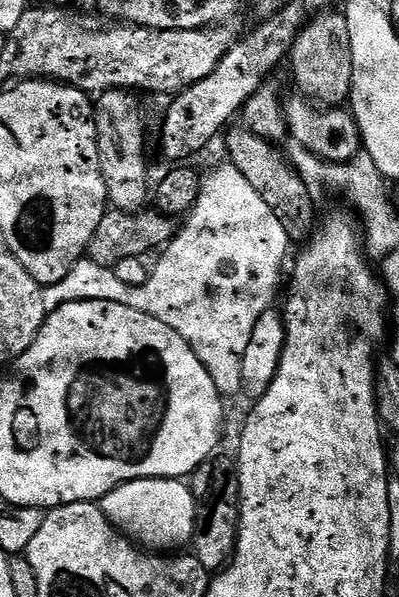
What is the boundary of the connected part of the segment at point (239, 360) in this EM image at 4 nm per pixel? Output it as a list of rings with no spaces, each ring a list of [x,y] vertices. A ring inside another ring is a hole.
[[[232,164],[224,165],[219,167],[218,170],[211,171],[209,175],[207,173],[204,175],[197,207],[184,219],[184,222],[186,221],[185,226],[183,222],[183,225],[170,240],[169,245],[160,251],[159,257],[161,259],[155,264],[152,263],[149,279],[142,286],[125,286],[122,281],[116,279],[116,274],[112,268],[82,260],[75,264],[75,268],[71,268],[71,272],[67,272],[67,276],[63,276],[63,280],[59,280],[59,284],[51,284],[44,287],[43,304],[46,311],[50,311],[58,310],[64,302],[111,300],[115,304],[127,304],[127,308],[135,308],[139,312],[147,312],[147,316],[155,316],[155,320],[163,320],[163,324],[167,324],[167,328],[179,332],[179,336],[183,336],[183,340],[187,340],[187,344],[195,352],[195,356],[199,356],[199,360],[205,365],[207,372],[211,372],[211,380],[215,380],[215,388],[219,388],[222,396],[229,396],[229,394],[237,396],[241,393],[240,373],[247,344],[251,341],[255,324],[259,322],[259,318],[274,305],[273,301],[277,298],[277,285],[281,282],[281,265],[285,262],[285,253],[291,249],[291,243],[287,232],[283,232],[283,224],[279,224],[279,216],[275,216],[275,212],[271,212],[271,208],[267,208],[267,203],[263,201],[263,196],[259,196],[257,189],[251,184],[247,184],[247,179],[243,177],[243,172],[239,172]]]

